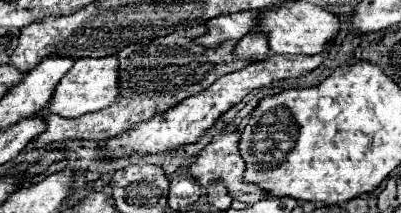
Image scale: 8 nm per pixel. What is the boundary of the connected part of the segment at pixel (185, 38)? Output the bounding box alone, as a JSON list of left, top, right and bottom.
[32,27,256,149]

